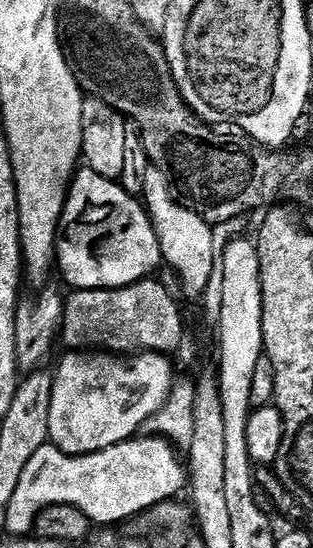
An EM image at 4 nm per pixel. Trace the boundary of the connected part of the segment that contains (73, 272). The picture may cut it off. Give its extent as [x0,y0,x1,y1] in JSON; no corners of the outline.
[58,169,160,291]

